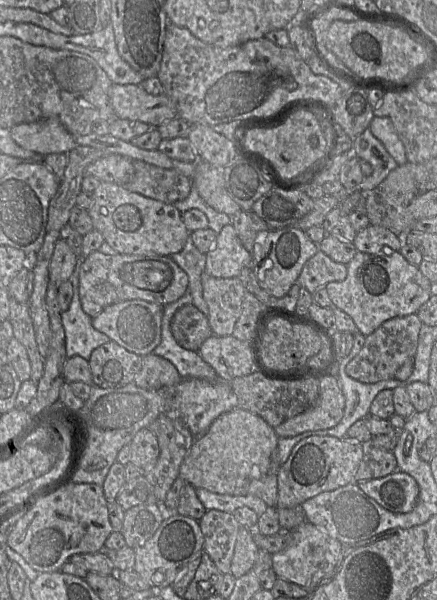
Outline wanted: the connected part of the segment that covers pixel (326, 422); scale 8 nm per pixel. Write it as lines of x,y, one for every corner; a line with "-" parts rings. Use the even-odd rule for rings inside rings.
336,375
320,380
319,395
308,410
275,428
278,437
294,437
306,431
335,427
343,418
345,397

